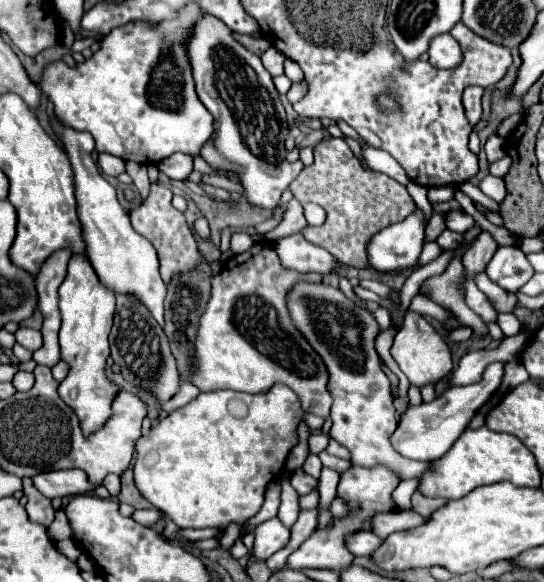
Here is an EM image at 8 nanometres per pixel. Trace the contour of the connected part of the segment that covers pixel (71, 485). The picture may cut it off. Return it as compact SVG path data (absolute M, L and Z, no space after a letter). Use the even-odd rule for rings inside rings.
M55 470L55 472L43 472L33 476L33 484L37 490L47 498L65 498L65 496L77 496L77 494L93 494L95 484L87 480L85 472L79 470Z

